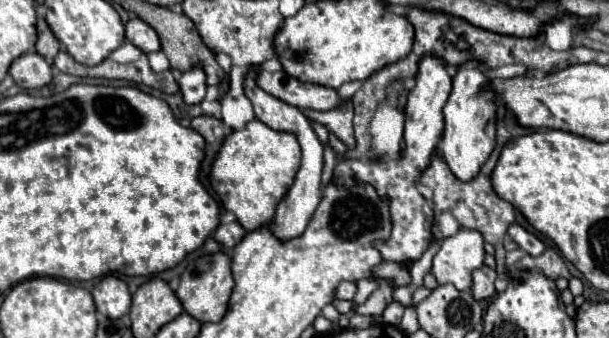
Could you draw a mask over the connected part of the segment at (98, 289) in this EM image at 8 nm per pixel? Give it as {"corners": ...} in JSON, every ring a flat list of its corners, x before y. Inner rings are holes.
{"corners":[[104,276,92,290,96,310,108,318,120,318,130,310,130,292,124,280]]}

